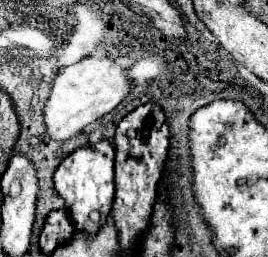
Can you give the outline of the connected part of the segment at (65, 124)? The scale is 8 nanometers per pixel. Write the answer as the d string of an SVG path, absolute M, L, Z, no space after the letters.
M84 58L68 68L64 68L46 98L44 104L44 126L52 140L64 142L82 132L88 124L96 122L104 114L112 112L120 100L130 92L130 80L126 78L126 68L118 66L114 58Z

